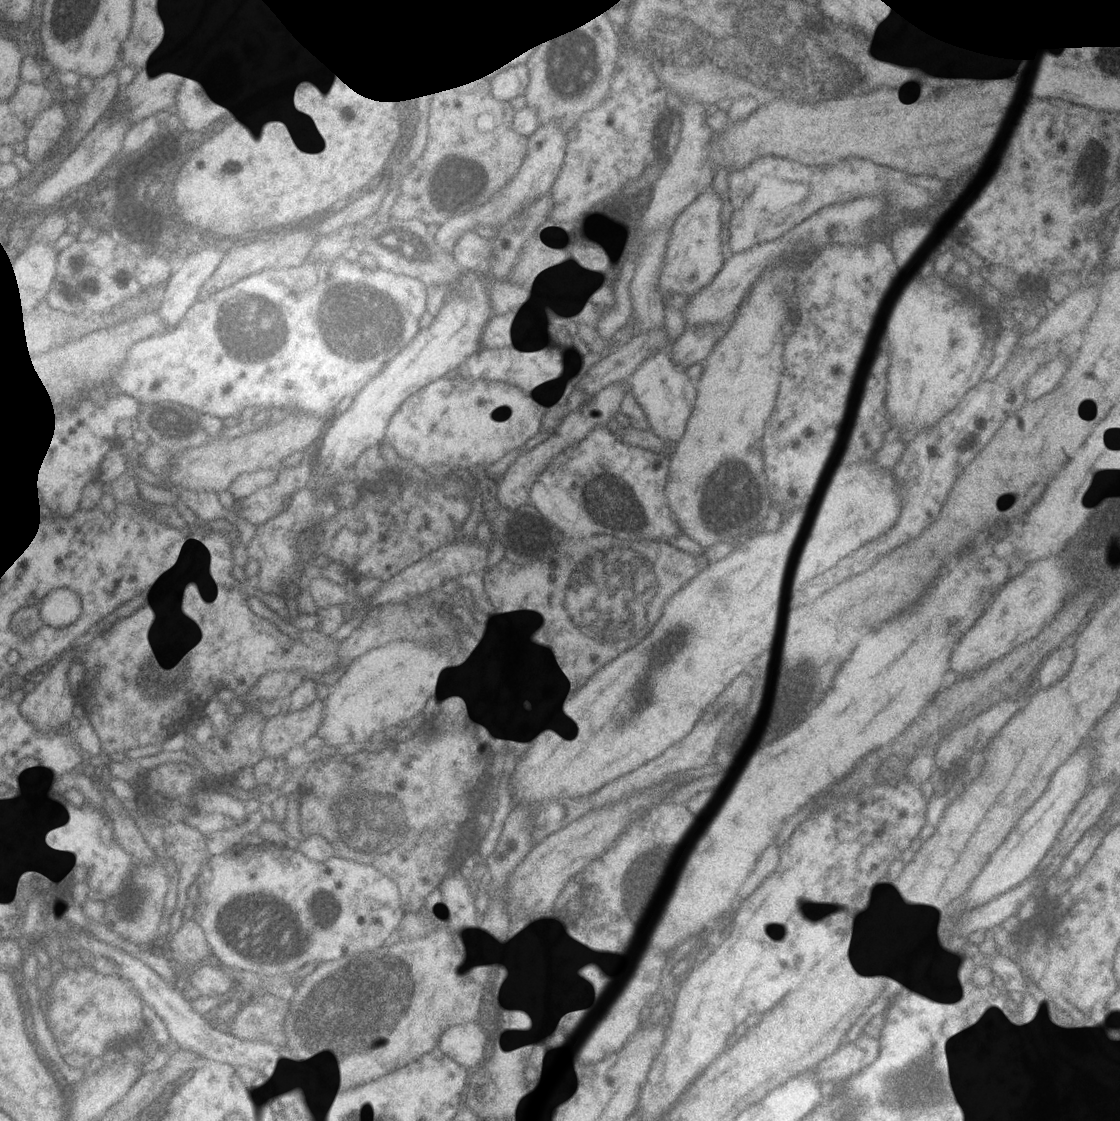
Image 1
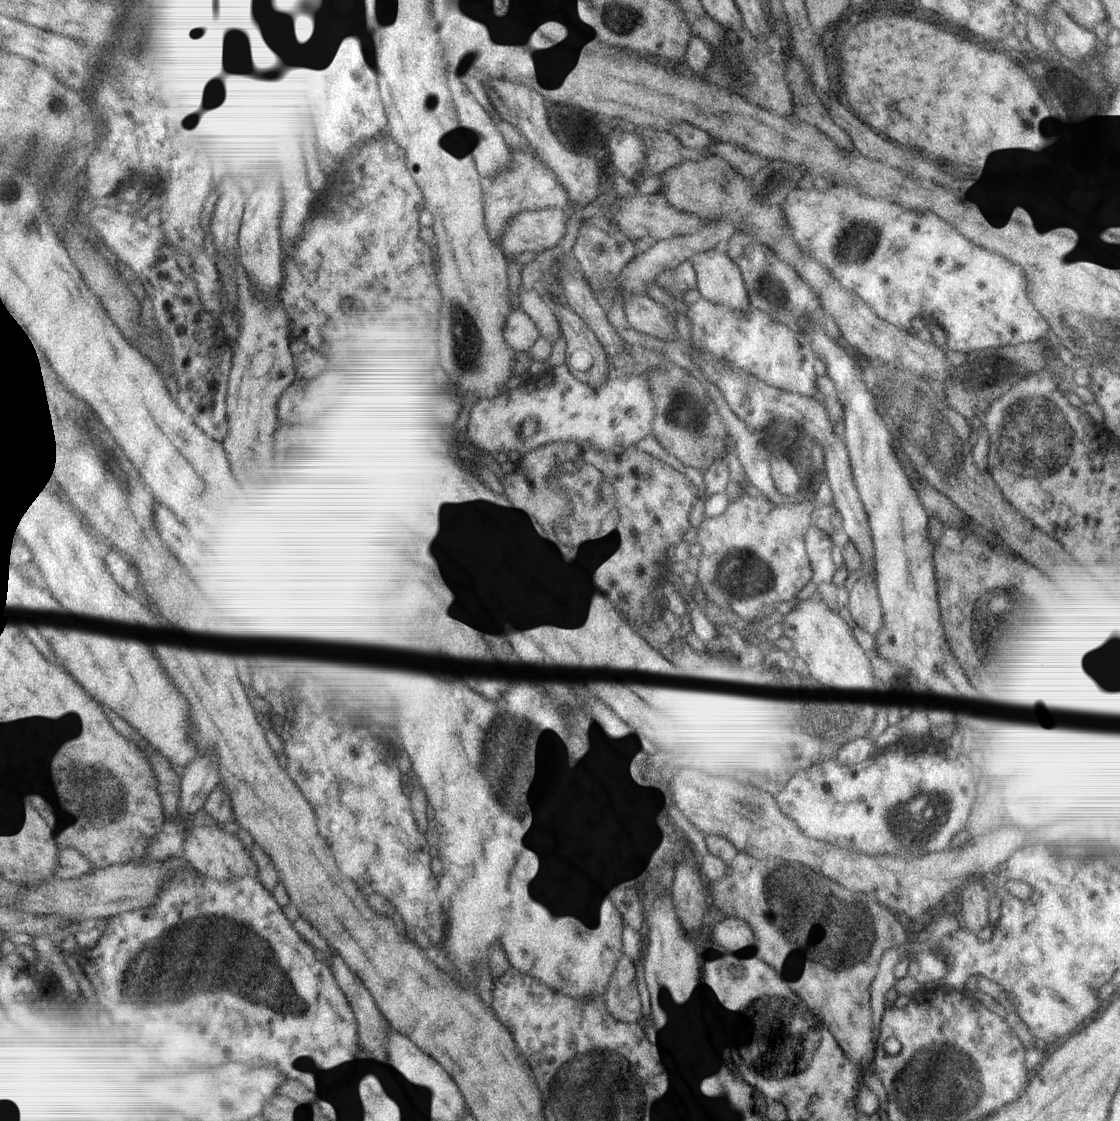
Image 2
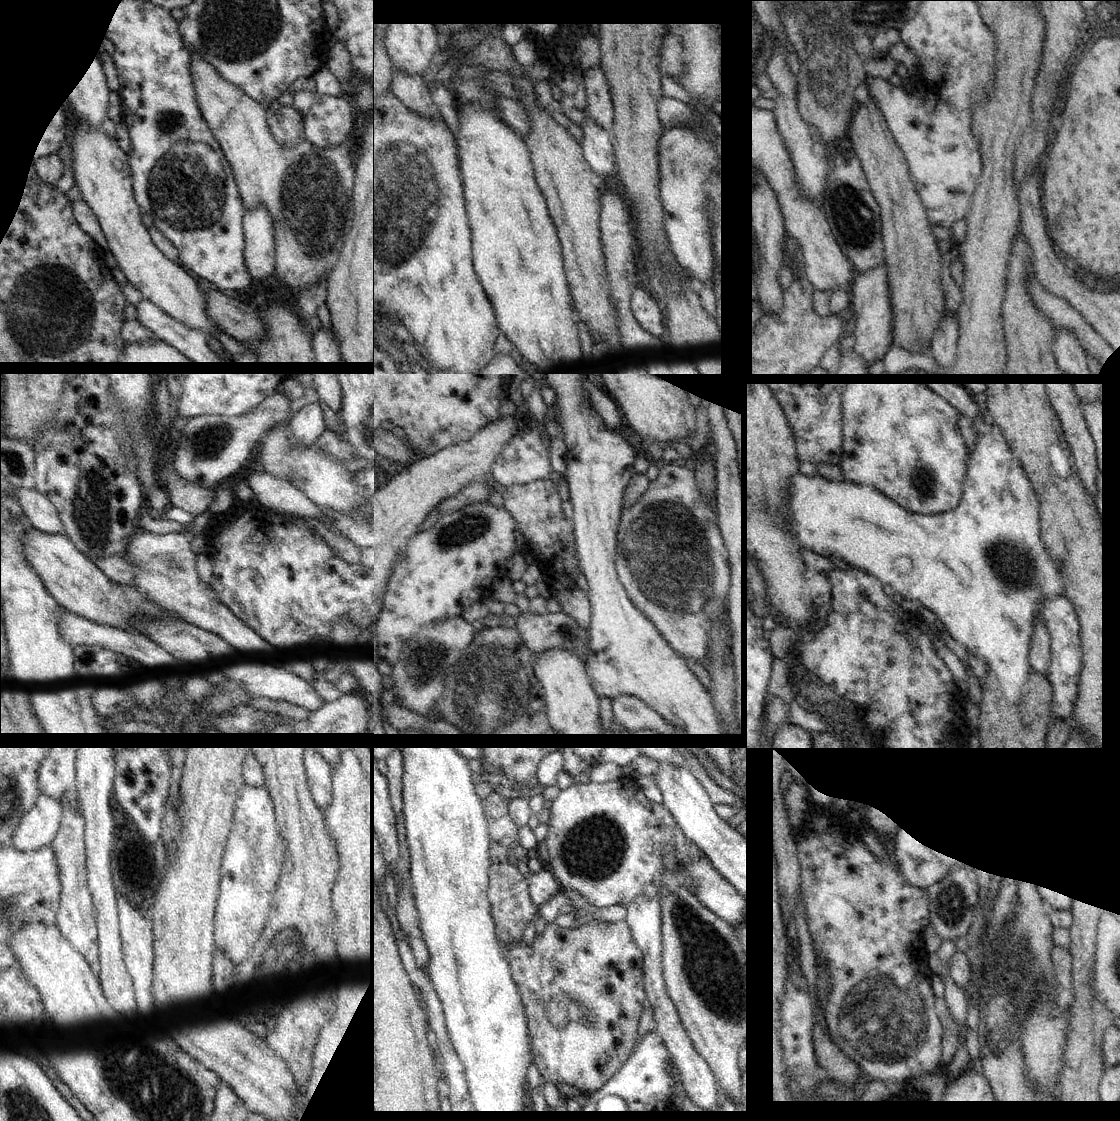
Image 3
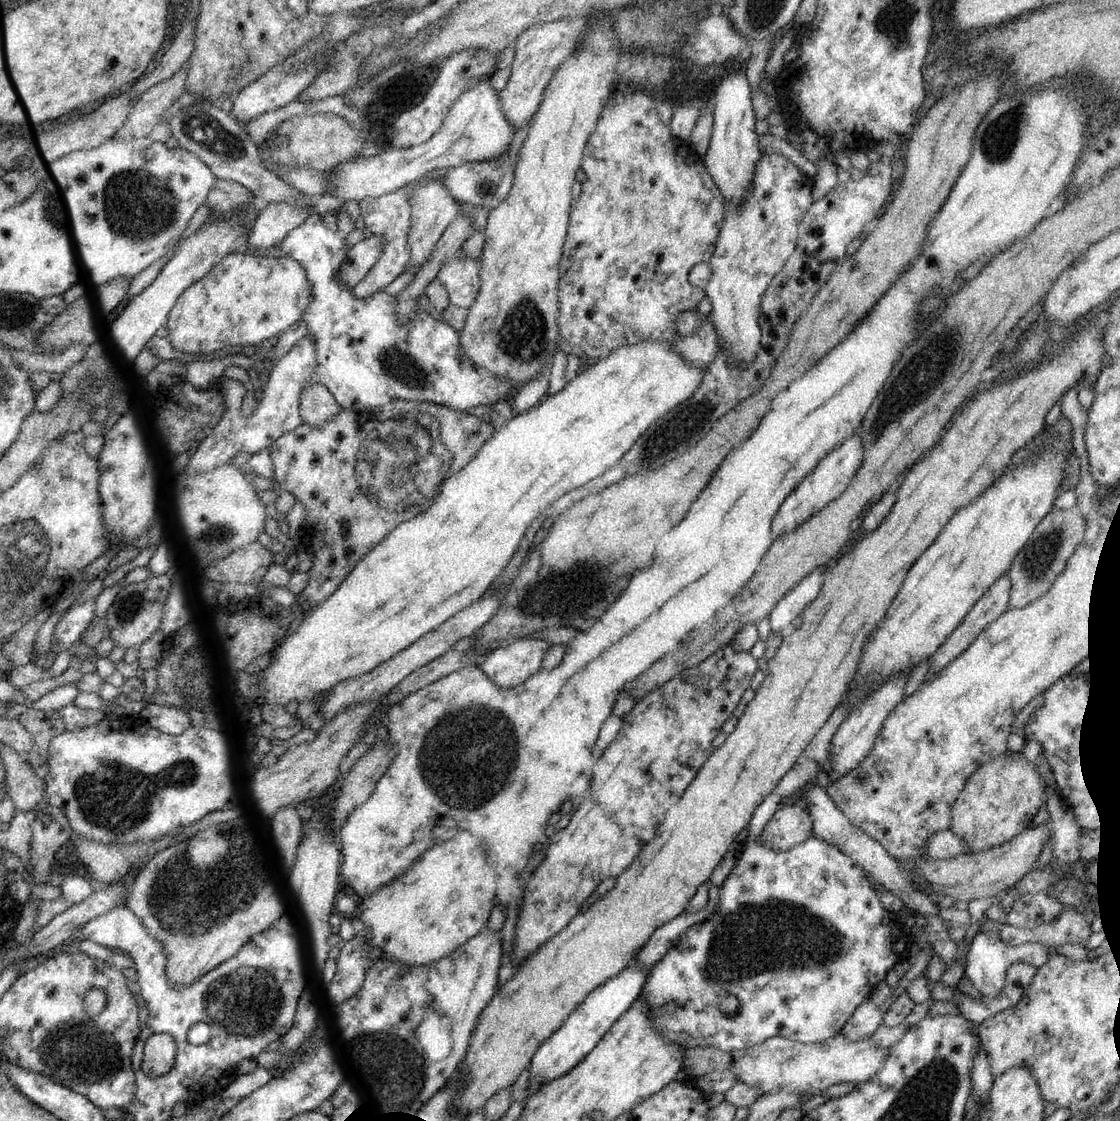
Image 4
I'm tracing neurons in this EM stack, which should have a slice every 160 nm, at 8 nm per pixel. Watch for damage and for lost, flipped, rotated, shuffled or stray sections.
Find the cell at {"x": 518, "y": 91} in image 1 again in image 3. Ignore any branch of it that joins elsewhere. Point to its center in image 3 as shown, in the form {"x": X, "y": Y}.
{"x": 317, "y": 770}

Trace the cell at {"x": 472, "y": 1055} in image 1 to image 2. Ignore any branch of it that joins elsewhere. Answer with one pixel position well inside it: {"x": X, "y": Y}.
{"x": 732, "y": 934}

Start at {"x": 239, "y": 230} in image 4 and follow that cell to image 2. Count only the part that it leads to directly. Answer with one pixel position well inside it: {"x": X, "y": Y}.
{"x": 911, "y": 635}

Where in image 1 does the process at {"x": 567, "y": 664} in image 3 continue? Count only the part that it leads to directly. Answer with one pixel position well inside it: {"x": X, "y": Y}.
{"x": 384, "y": 688}

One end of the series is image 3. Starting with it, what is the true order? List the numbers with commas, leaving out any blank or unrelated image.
3, 2, 4, 1

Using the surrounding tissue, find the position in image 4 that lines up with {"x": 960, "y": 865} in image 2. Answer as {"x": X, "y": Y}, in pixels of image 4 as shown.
{"x": 61, "y": 839}

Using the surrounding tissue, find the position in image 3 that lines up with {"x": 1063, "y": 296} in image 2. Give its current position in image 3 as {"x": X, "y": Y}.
{"x": 1020, "y": 1063}

